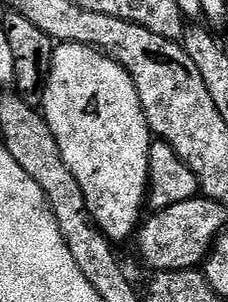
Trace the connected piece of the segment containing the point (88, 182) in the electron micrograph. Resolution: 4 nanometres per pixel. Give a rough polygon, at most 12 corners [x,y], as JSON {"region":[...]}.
{"region":[[59,43],[42,116],[113,244],[146,210],[134,80]]}

